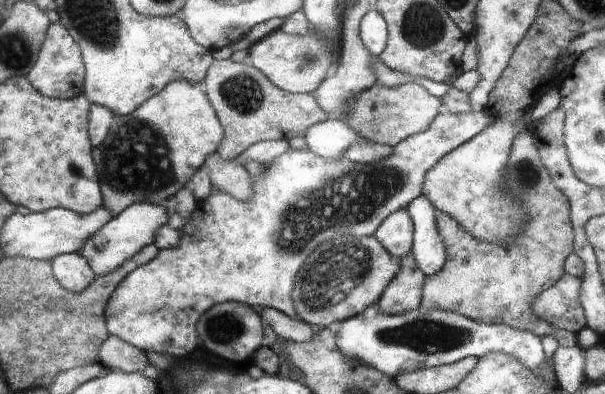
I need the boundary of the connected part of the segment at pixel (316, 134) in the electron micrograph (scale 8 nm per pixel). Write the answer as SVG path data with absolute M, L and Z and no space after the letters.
M327 118L307 129L304 135L307 147L319 157L336 160L355 142L363 140L343 120Z

